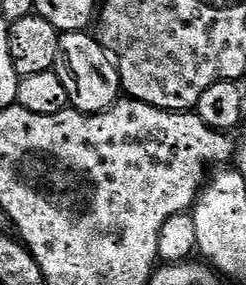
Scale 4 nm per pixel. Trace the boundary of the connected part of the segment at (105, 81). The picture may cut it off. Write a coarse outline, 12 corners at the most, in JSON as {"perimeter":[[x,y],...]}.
{"perimeter":[[89,31],[59,35],[52,70],[77,112],[120,99],[118,65]]}

